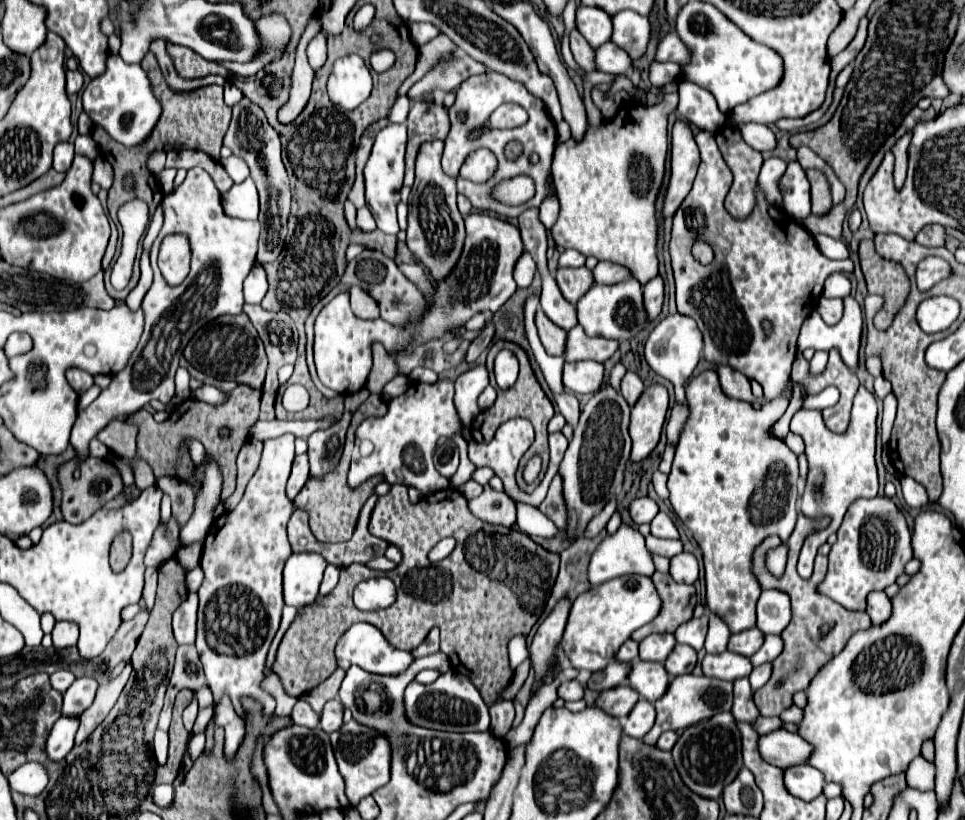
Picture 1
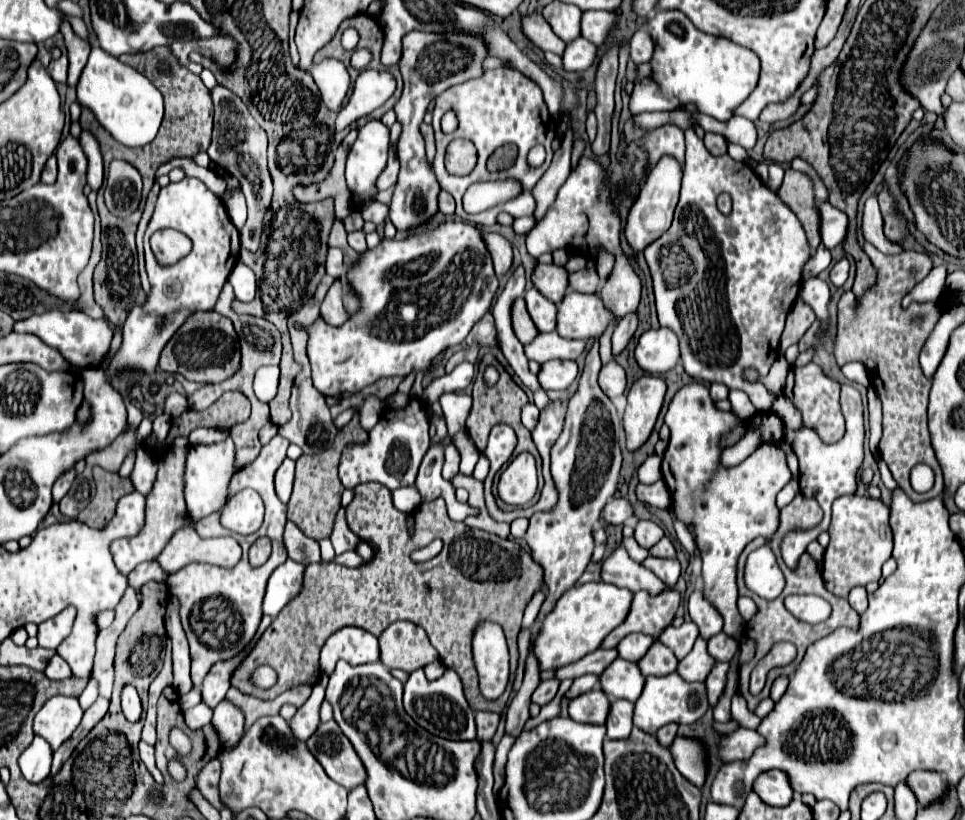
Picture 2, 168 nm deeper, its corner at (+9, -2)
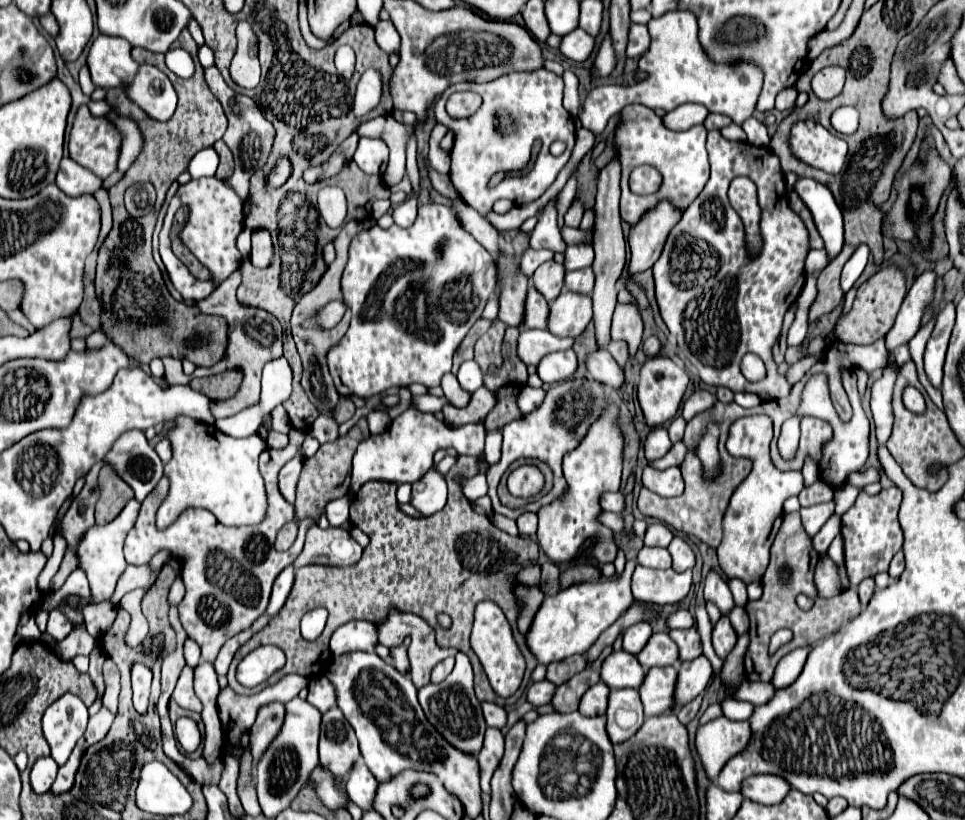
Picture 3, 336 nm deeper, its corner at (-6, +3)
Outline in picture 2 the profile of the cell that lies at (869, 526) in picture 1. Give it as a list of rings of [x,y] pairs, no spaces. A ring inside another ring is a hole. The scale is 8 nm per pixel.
[[[849,494],[833,502],[829,526],[831,542],[823,558],[823,582],[835,596],[847,598],[853,586],[867,586],[881,578],[881,566],[891,556],[893,534],[889,530],[889,506],[881,500]]]

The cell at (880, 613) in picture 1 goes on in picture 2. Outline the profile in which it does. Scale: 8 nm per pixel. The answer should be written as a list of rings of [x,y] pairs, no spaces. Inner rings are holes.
[[[855,586],[851,592],[849,592],[849,604],[851,608],[855,608],[859,614],[867,610],[867,590],[861,588],[861,586]]]

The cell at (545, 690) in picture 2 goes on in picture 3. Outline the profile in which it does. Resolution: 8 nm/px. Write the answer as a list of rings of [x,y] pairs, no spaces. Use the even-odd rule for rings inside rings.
[[[544,679],[540,683],[532,683],[530,689],[528,689],[528,701],[534,705],[534,707],[540,707],[540,705],[546,705],[552,701],[552,693],[556,691],[556,685],[552,685],[552,681]]]

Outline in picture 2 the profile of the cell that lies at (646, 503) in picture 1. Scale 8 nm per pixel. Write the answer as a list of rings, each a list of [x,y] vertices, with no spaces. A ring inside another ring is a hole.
[[[613,498],[605,504],[601,516],[609,524],[625,524],[625,520],[633,516],[633,508],[625,498]]]

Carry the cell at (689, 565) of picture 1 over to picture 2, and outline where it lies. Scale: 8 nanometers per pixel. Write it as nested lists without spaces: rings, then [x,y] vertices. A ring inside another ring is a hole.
[[[649,556],[641,562],[647,570],[651,570],[657,578],[661,578],[667,586],[673,586],[679,576],[681,576],[681,566],[679,566],[679,560],[667,560],[667,558],[655,558],[655,556]]]

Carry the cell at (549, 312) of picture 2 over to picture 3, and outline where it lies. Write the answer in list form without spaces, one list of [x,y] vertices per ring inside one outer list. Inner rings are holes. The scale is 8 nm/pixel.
[[[528,289],[524,325],[528,329],[546,329],[548,325],[548,301],[544,301],[544,297],[536,293],[536,289]]]

